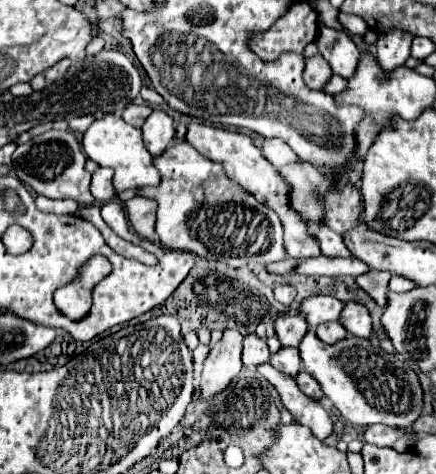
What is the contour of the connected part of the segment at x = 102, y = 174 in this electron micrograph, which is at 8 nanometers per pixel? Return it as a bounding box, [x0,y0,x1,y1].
[91,169,117,203]

